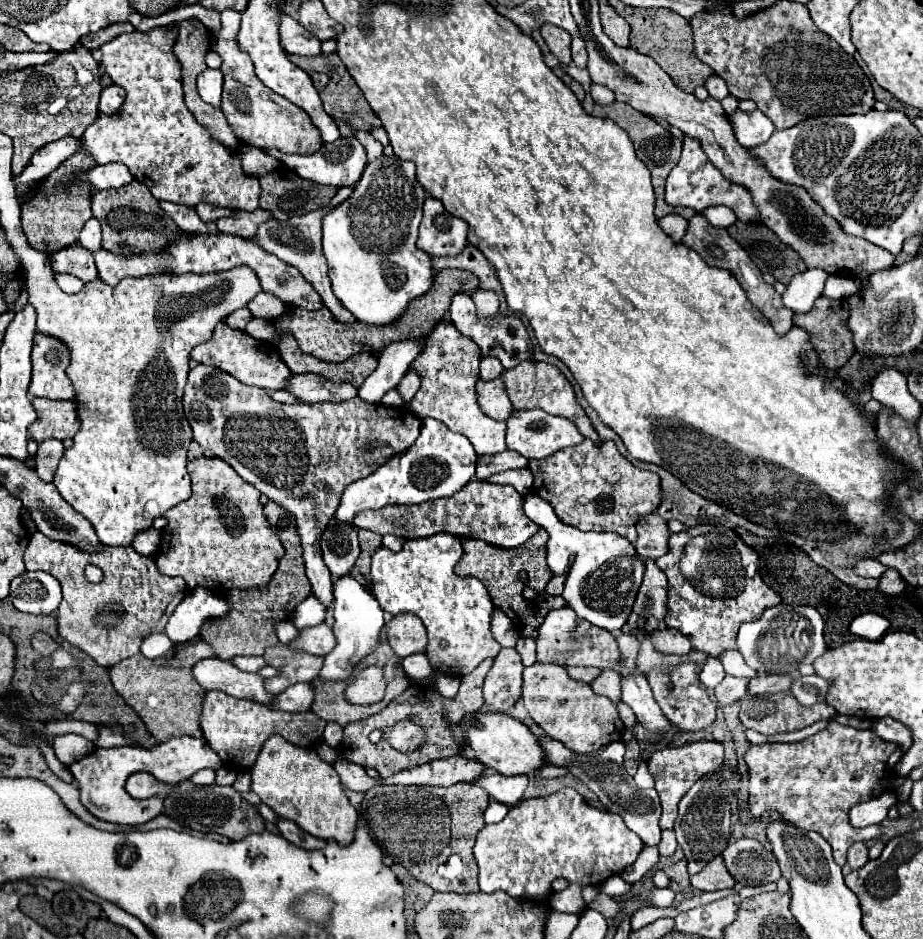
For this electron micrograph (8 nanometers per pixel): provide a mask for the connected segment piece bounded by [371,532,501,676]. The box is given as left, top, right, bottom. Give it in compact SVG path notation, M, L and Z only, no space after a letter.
M451 534L407 540L401 552L379 548L373 554L371 578L379 606L391 616L411 612L419 616L429 634L427 658L437 672L463 676L473 672L485 658L495 658L501 650L491 636L493 602L487 588L477 578L461 578L453 572L461 560L461 540Z

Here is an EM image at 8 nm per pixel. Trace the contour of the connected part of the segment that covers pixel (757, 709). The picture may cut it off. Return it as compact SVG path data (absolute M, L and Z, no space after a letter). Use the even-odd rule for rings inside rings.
M777 692L777 694L763 694L763 696L747 696L741 703L739 719L744 727L761 734L779 734L779 732L793 732L811 726L817 720L831 720L835 716L835 708L819 702L809 708L801 706L791 692Z

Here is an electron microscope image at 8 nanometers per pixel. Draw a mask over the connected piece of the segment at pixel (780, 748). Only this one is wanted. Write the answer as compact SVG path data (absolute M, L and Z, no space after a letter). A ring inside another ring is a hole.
M835 720L829 726L801 742L793 744L763 744L763 746L749 746L743 752L743 760L749 768L749 814L759 818L761 814L779 812L785 822L803 830L819 832L833 848L835 862L843 868L847 864L847 850L851 844L859 840L877 840L879 826L871 828L853 828L849 824L849 808L853 804L871 800L871 790L875 786L891 786L891 776L887 772L887 758L895 752L895 744L879 738L871 730L857 730L853 726L841 726Z

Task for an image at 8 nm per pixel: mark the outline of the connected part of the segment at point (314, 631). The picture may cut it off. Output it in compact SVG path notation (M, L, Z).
M319 624L313 628L299 630L299 638L289 642L291 650L303 650L307 654L317 654L317 656L327 656L331 652L331 646L335 646L333 630L327 624Z

